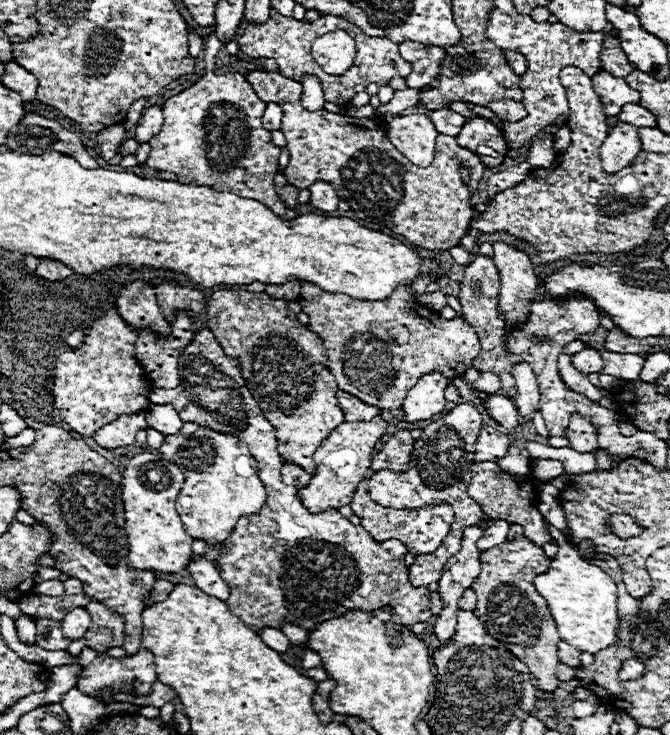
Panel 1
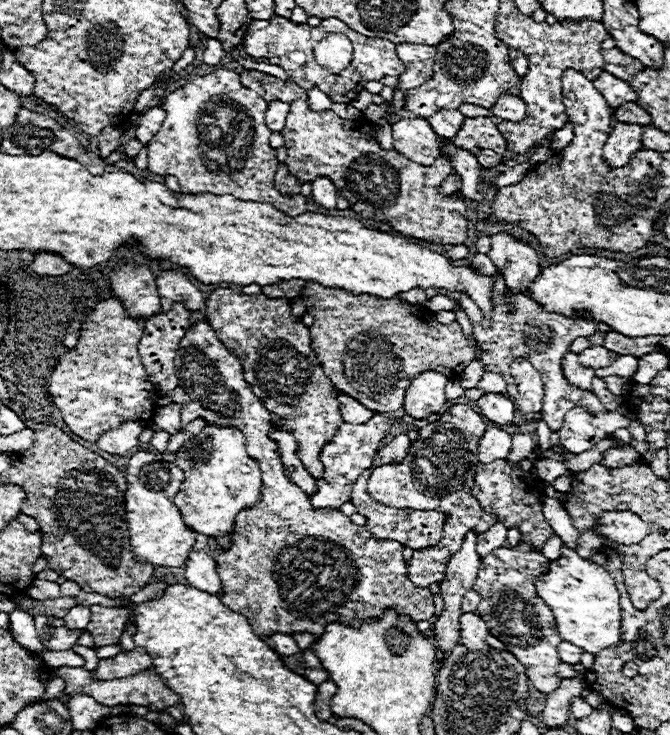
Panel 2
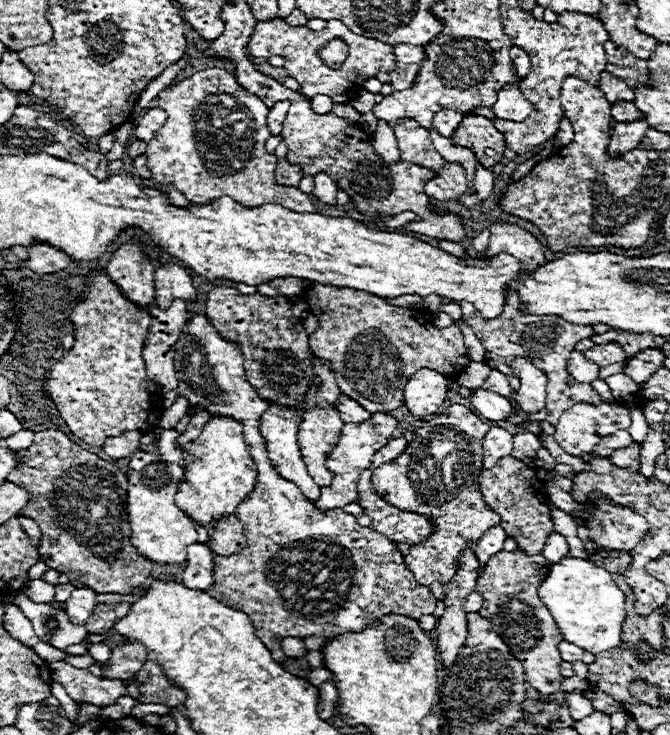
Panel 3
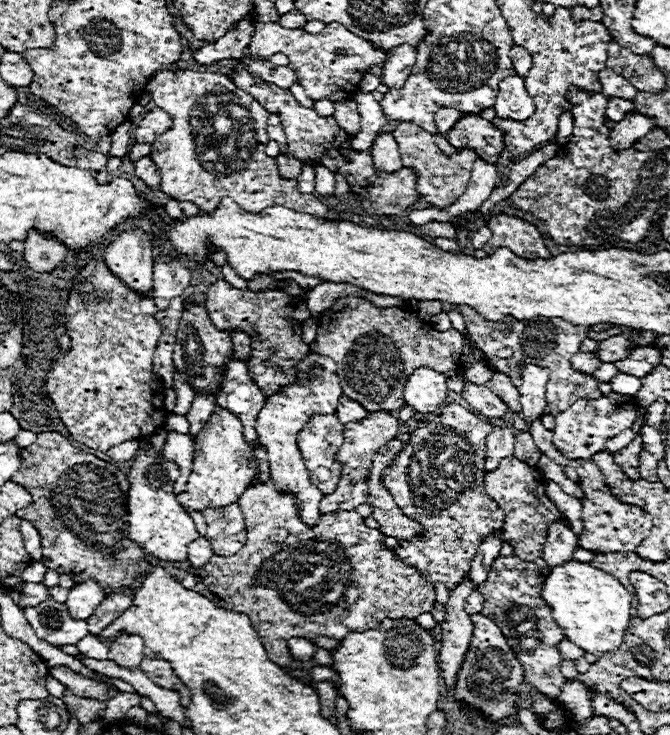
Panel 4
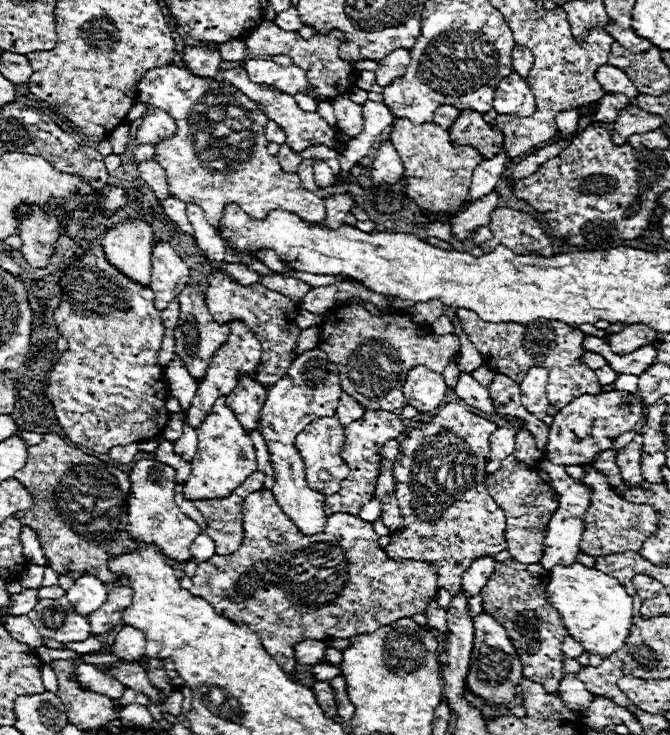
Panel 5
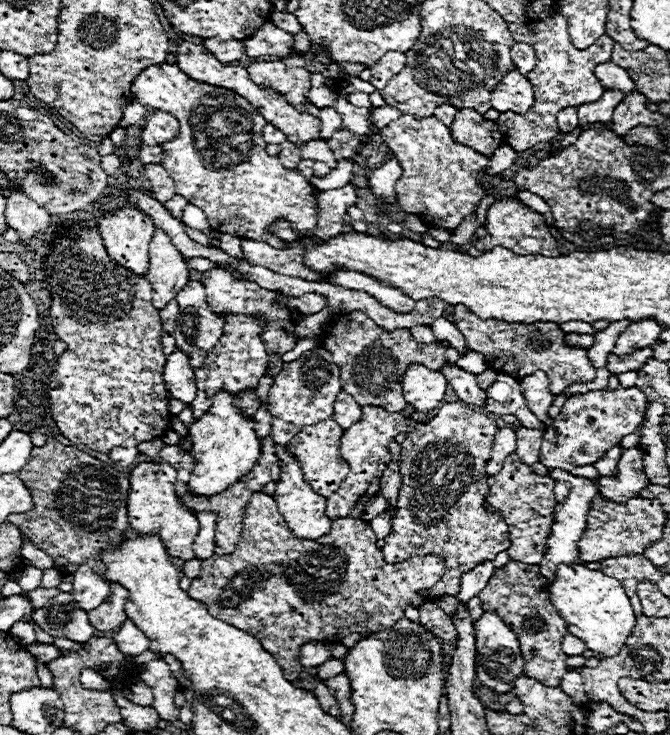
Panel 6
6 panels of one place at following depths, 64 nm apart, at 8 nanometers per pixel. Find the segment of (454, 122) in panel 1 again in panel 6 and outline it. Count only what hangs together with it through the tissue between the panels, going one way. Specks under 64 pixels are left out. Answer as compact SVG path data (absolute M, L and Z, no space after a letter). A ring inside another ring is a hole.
M442 104L442 106L438 106L436 110L434 110L434 116L442 122L442 124L452 124L454 122L454 116L456 116L456 112L458 112L458 108L454 108L454 106L450 106L450 104Z

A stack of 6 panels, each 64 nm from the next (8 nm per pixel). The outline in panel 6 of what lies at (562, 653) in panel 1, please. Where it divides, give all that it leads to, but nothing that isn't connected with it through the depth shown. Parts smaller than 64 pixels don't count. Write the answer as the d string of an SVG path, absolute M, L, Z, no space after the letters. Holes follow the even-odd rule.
M566 634L566 638L562 640L562 650L564 650L564 654L568 654L568 656L576 656L576 654L582 654L582 652L586 650L586 646L584 646L582 640L574 638L572 634Z

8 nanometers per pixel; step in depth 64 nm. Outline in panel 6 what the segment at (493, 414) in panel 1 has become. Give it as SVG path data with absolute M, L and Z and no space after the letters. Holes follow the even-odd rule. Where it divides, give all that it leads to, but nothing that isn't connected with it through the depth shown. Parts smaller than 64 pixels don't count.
M446 362L440 372L446 376L448 384L454 388L454 392L458 394L460 400L468 402L468 404L478 404L478 406L484 406L484 400L486 400L486 392L478 388L476 384L476 376L458 368L458 366L452 366L450 362Z

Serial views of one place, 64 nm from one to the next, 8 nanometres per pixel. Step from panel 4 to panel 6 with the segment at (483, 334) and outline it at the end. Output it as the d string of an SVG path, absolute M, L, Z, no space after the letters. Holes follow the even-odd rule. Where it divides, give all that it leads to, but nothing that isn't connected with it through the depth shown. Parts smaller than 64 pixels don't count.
M458 304L454 306L454 324L468 340L468 346L486 358L490 368L494 368L496 372L504 372L516 380L520 380L526 372L530 374L534 370L544 370L550 378L552 392L560 394L572 382L592 382L596 378L596 368L592 368L586 350L566 346L562 340L564 332L558 330L554 322L518 324L492 318L482 320L464 304Z

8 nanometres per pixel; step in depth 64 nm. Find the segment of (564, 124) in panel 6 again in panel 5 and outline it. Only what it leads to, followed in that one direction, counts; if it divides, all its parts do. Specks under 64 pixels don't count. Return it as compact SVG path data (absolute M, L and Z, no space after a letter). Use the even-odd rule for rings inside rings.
M576 108L564 110L564 112L560 112L560 116L556 116L556 120L558 120L558 136L560 138L572 136L578 126L578 110Z

